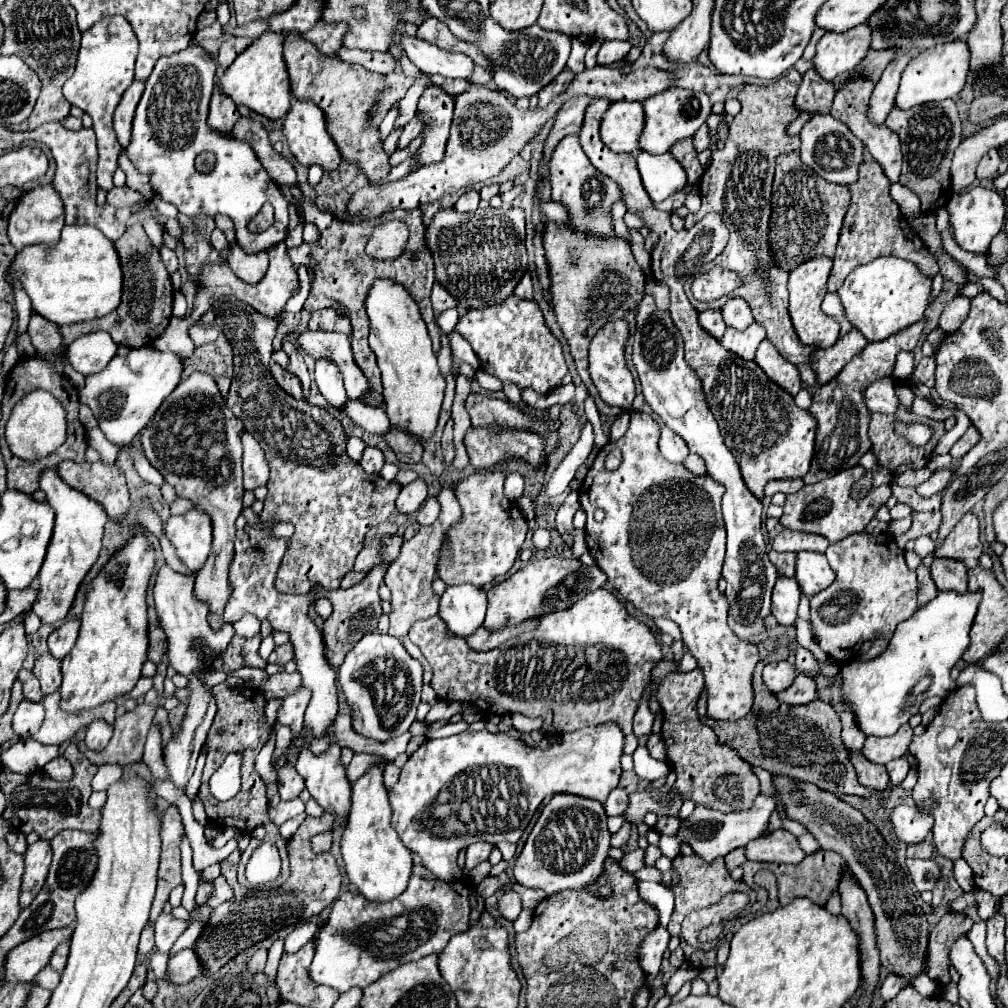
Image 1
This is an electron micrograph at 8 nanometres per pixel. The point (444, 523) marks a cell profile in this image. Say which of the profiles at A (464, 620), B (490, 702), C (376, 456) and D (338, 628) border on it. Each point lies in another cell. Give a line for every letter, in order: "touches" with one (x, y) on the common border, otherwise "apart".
A: touches (438, 605)
B: touches (419, 647)
C: apart
D: touches (385, 574)

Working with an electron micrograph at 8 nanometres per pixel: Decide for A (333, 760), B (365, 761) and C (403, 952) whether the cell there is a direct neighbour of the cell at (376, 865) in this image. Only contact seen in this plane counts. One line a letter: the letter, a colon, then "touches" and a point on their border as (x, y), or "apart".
A: touches (350, 804)
B: touches (365, 772)
C: touches (387, 900)

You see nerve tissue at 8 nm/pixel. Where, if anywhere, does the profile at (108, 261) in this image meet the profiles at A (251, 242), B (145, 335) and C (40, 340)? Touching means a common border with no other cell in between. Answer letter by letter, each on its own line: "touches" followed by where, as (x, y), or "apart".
A: apart
B: touches (120, 297)
C: touches (46, 319)

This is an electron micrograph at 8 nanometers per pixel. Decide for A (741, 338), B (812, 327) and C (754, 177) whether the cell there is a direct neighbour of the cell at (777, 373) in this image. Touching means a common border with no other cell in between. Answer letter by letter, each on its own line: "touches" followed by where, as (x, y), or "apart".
A: touches (757, 348)
B: apart
C: touches (779, 352)

